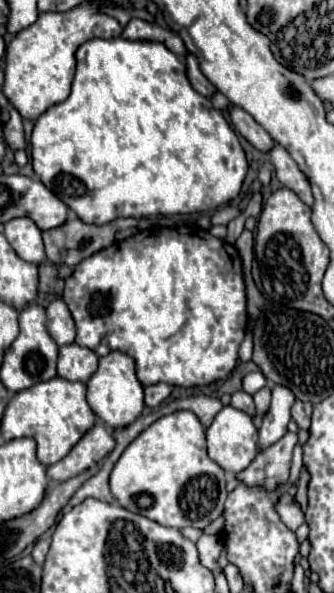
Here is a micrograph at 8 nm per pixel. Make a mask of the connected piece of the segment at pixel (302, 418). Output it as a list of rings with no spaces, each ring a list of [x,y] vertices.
[[[296,400],[296,404],[292,406],[292,418],[296,420],[298,428],[308,430],[310,428],[310,416],[312,416],[312,404]]]

